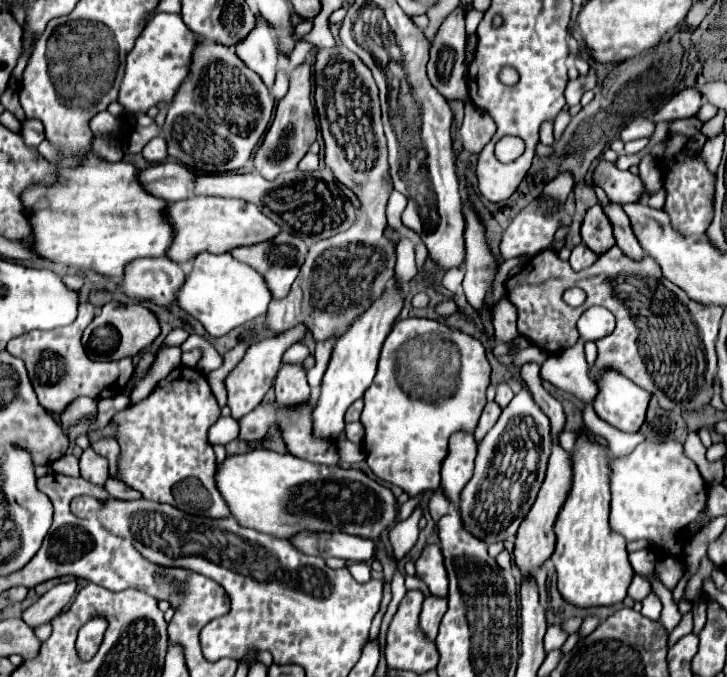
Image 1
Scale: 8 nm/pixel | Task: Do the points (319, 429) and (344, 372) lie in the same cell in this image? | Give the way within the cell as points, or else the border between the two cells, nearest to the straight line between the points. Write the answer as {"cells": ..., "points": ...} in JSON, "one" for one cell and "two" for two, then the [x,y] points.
{"cells":"one","points":[[322,415]]}

